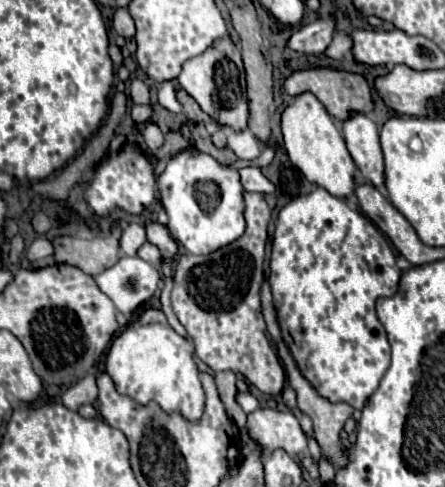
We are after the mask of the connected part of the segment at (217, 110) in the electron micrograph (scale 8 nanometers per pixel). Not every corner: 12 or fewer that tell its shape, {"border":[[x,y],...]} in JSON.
{"border":[[220,39],[178,83],[212,119],[246,129],[246,75]]}

